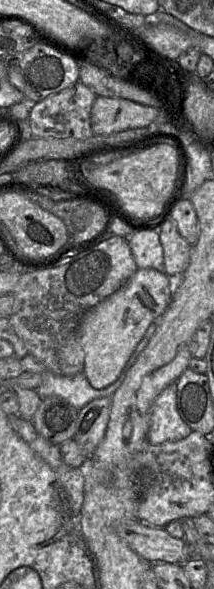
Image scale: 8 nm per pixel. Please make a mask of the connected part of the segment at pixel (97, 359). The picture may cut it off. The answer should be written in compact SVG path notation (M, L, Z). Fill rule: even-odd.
M138 268L121 288L83 313L79 321L79 341L84 352L83 373L93 388L105 388L120 377L147 329L167 310L171 299L169 276L165 272Z

